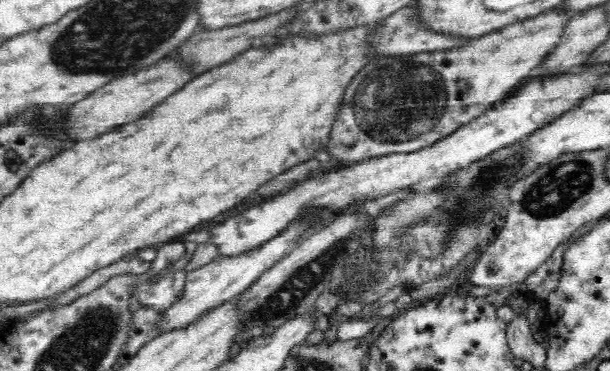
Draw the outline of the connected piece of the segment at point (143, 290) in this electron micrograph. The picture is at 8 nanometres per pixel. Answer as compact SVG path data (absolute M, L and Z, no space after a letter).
M184 269L174 270L157 282L149 284L150 280L147 280L138 284L132 291L131 300L139 301L141 307L150 306L156 311L164 312L184 295L186 274Z

